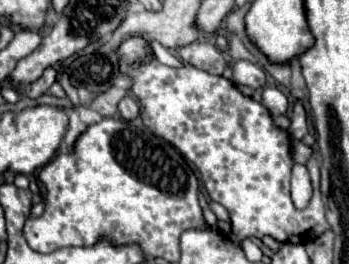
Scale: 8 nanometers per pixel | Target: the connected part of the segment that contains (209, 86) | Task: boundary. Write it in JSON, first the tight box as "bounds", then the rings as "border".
{"bounds":[118,36,330,244],"border":[[[132,36],[118,46],[120,72],[130,78],[132,82],[130,92],[144,108],[142,120],[156,136],[170,142],[176,150],[180,150],[185,160],[198,168],[198,172],[202,174],[202,182],[208,190],[208,196],[214,202],[220,202],[224,208],[228,208],[232,232],[240,240],[252,238],[252,236],[254,238],[272,236],[278,242],[306,244],[308,240],[314,240],[316,236],[330,230],[330,224],[324,214],[324,202],[320,204],[320,154],[318,152],[312,152],[312,156],[306,162],[308,172],[312,176],[312,186],[314,186],[312,206],[298,210],[290,200],[290,170],[294,166],[292,140],[286,130],[280,130],[272,122],[268,108],[256,102],[254,98],[240,94],[236,84],[226,80],[224,76],[208,74],[200,68],[192,68],[192,64],[182,64],[180,68],[164,66],[156,60],[156,56],[152,56],[152,60],[146,62],[148,50],[150,50],[150,44],[140,36]]]}

